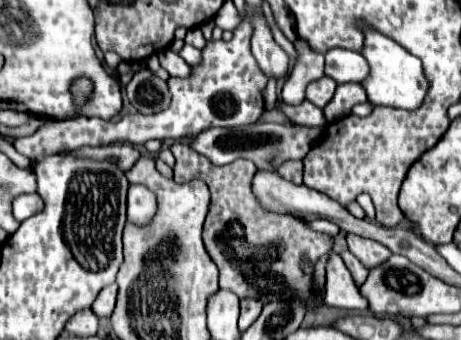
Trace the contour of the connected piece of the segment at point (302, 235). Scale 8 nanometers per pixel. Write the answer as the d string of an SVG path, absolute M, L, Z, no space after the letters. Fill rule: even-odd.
M174 143L170 151L176 157L176 181L202 179L210 187L212 199L202 237L208 255L220 269L220 289L228 289L240 299L254 297L264 305L270 301L290 301L298 297L306 305L306 313L316 311L322 301L320 289L316 285L316 275L304 273L302 259L306 257L310 265L316 265L322 255L332 251L334 237L310 229L308 223L300 217L262 209L252 191L252 179L256 173L252 161L238 159L230 165L218 167L212 161L206 161L206 157L200 153L192 151L186 143ZM258 267L264 267L266 271L258 271Z

